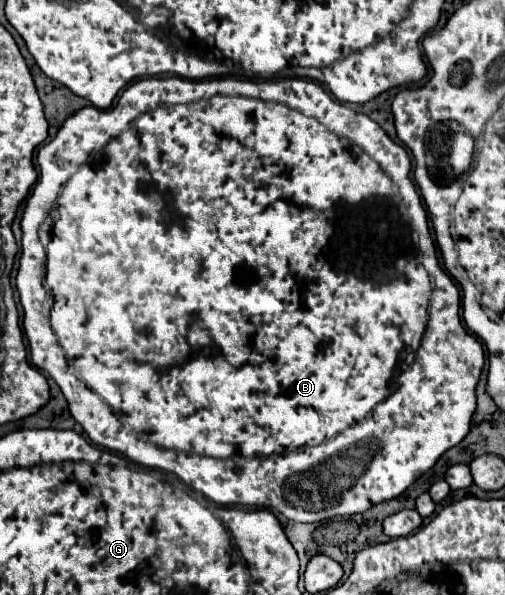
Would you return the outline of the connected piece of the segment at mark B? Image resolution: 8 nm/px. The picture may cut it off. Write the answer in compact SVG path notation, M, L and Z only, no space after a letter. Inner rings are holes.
M180 77L140 79L132 83L120 95L118 103L112 109L84 107L76 111L74 115L70 115L60 127L60 131L56 133L56 137L50 143L40 147L38 165L40 165L40 177L30 197L26 199L24 215L22 215L22 233L24 233L22 257L20 257L18 277L16 277L20 303L24 307L22 325L30 343L32 363L54 377L64 397L68 399L72 417L84 427L84 431L96 445L102 445L110 451L118 451L138 465L174 473L188 487L204 493L208 499L212 499L218 505L246 505L246 507L270 509L270 511L282 513L290 521L322 523L334 517L350 517L356 513L364 513L372 505L396 499L416 479L420 479L428 469L432 469L444 451L458 445L468 435L470 421L476 411L476 385L480 381L480 373L484 367L484 349L480 341L462 327L462 321L458 315L460 291L454 279L446 271L442 271L442 267L438 265L435 245L428 231L428 217L422 207L416 185L413 179L410 179L410 169L412 169L410 155L402 145L394 143L386 135L386 131L368 115L356 113L348 109L346 105L330 99L330 93L320 83L306 81L306 79L248 81L248 79L234 79L234 77L202 79L202 81L190 81ZM370 201L374 201L374 215L370 211L372 207L368 207ZM44 219L50 221L50 243L46 251L42 249L42 243L38 239L38 227ZM415 233L424 239L422 243L429 241L429 248L421 248L422 252L432 252L430 255L426 253L428 269L424 267L424 261L420 257L418 237L414 237ZM45 277L46 285L54 297L54 305L50 311L44 307ZM420 339L422 339L422 349L418 349ZM400 369L404 375L402 375L402 385L398 389L396 373ZM352 425L356 426L354 427L354 445L348 445L346 437L352 429L346 429L346 427ZM296 473L300 473L298 495L286 495L288 493L286 489L292 491L292 487L284 487L284 485ZM294 497L308 497L308 501L300 499L298 503L294 503Z

